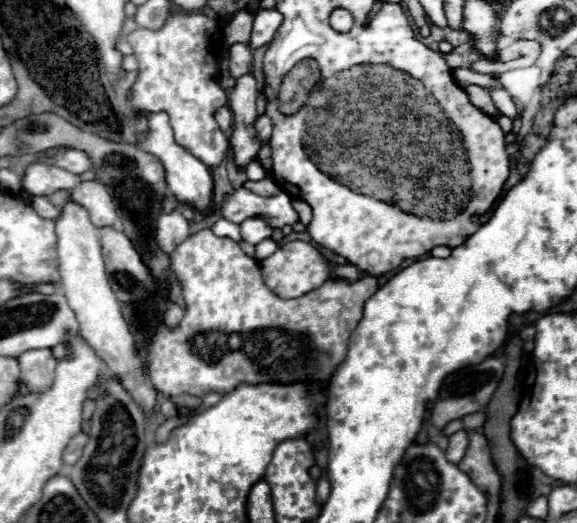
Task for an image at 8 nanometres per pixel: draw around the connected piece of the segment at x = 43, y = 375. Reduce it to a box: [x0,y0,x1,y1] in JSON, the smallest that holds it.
[18,350,58,392]

